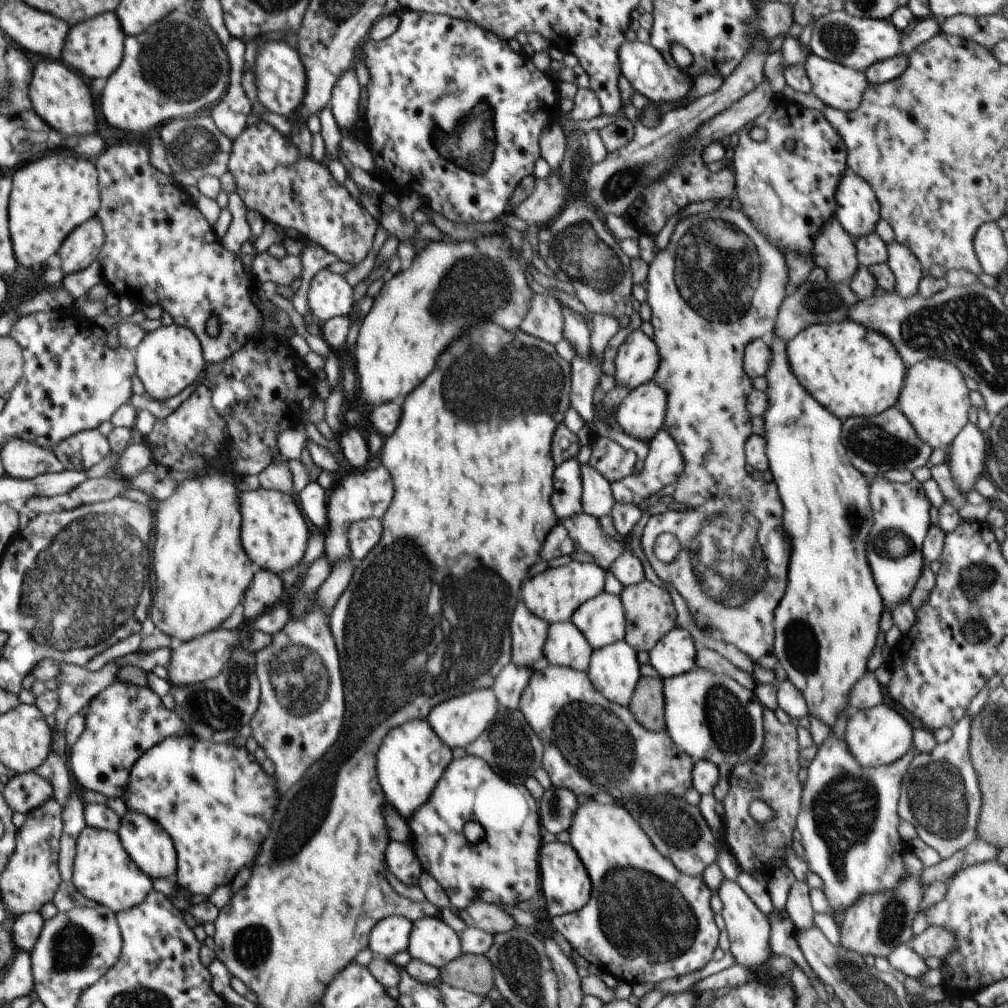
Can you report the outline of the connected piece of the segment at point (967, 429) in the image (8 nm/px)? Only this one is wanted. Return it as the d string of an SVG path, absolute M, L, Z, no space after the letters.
M968 422L956 435L948 451L946 451L946 462L950 467L954 484L962 495L966 495L966 500L968 492L974 490L976 480L980 476L985 476L985 471L987 470L987 445L986 435L979 429L979 426Z

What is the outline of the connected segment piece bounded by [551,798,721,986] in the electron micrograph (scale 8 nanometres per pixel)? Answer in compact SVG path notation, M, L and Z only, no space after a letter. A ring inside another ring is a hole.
M590 799L589 802L580 806L576 811L575 817L571 828L568 830L570 833L570 842L574 847L574 850L578 853L580 860L588 871L588 876L591 880L592 892L590 900L586 903L584 908L576 913L568 913L560 917L554 917L551 922L554 930L558 931L562 936L566 937L566 940L571 944L573 950L578 952L584 960L587 960L589 964L595 964L600 971L613 975L618 981L624 980L630 985L640 983L658 983L666 978L676 978L676 976L682 976L684 974L692 974L696 970L704 968L710 960L712 960L712 954L718 947L718 938L720 938L720 931L716 922L714 921L714 912L710 907L710 897L714 894L713 890L703 882L701 875L690 876L681 873L676 865L666 858L658 849L655 848L651 838L644 832L644 829L640 826L638 818L634 820L634 814L624 810L622 804L602 804L595 799Z

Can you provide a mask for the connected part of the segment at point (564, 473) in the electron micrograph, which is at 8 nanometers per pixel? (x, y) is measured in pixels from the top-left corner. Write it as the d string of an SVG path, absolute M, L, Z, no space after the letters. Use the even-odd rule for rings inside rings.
M577 459L559 464L554 471L554 494L552 494L552 506L559 522L583 511L582 497L581 464Z

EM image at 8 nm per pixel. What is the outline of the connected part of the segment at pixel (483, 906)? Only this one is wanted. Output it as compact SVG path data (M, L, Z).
M474 901L464 910L458 910L458 914L468 927L482 929L493 935L504 934L518 927L506 910L484 901Z

